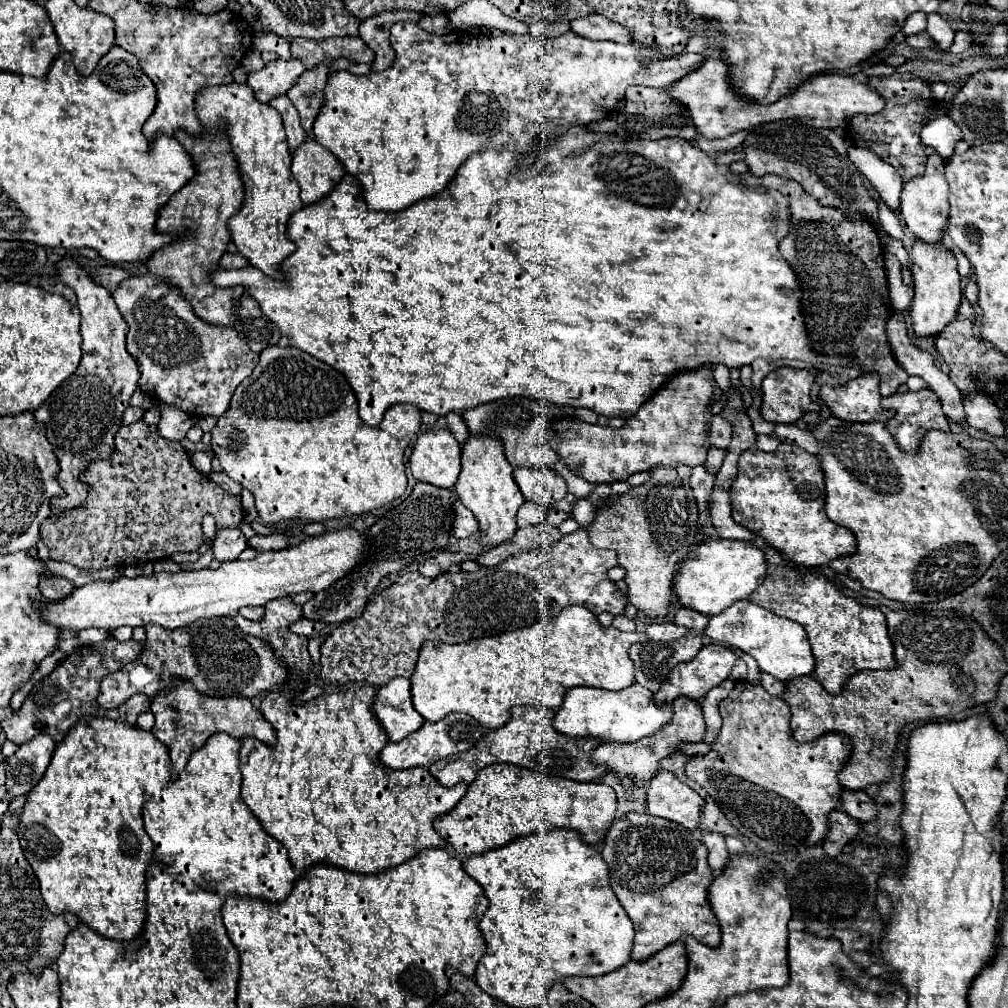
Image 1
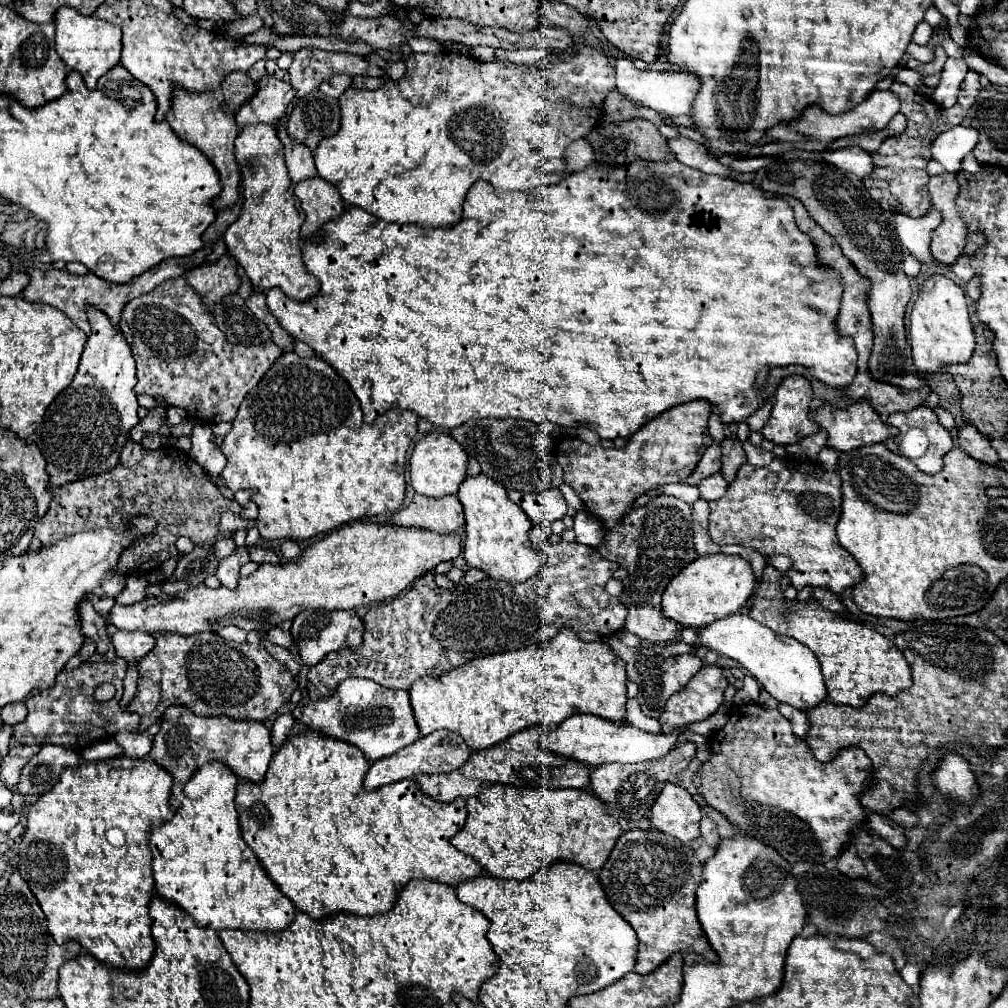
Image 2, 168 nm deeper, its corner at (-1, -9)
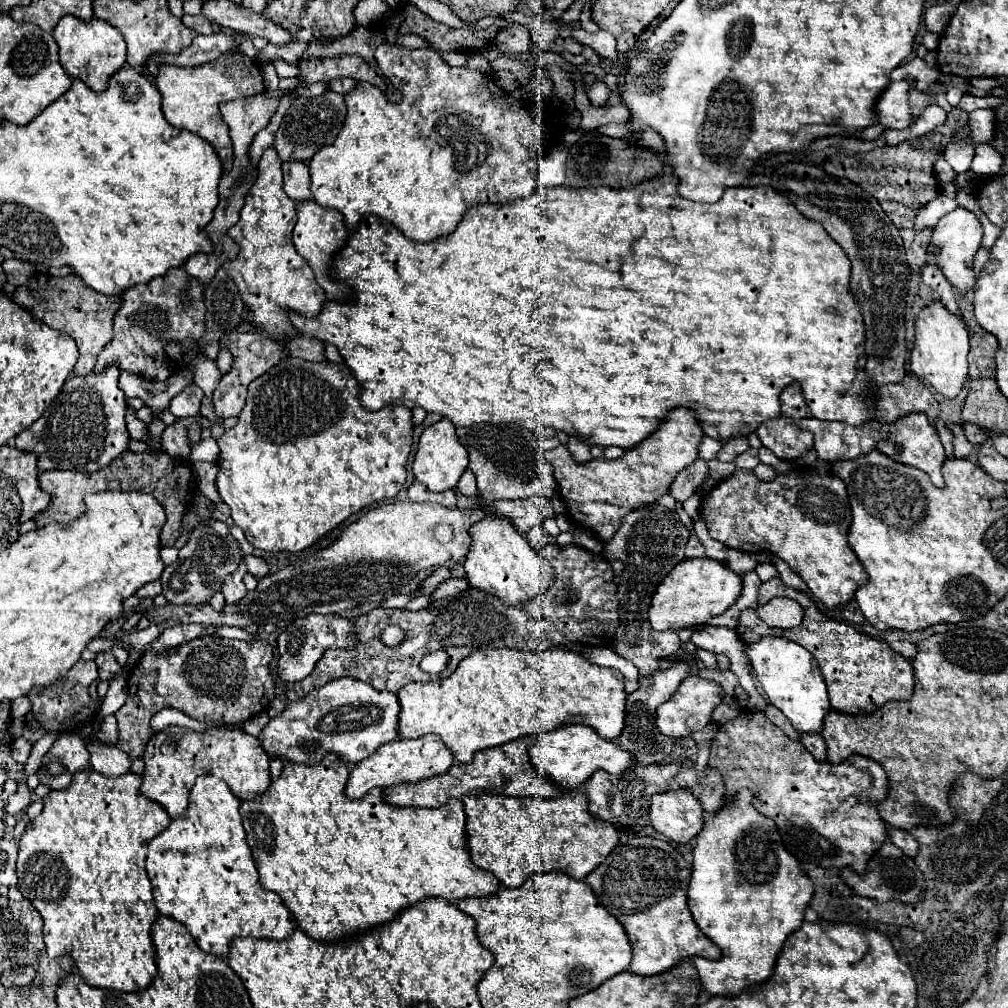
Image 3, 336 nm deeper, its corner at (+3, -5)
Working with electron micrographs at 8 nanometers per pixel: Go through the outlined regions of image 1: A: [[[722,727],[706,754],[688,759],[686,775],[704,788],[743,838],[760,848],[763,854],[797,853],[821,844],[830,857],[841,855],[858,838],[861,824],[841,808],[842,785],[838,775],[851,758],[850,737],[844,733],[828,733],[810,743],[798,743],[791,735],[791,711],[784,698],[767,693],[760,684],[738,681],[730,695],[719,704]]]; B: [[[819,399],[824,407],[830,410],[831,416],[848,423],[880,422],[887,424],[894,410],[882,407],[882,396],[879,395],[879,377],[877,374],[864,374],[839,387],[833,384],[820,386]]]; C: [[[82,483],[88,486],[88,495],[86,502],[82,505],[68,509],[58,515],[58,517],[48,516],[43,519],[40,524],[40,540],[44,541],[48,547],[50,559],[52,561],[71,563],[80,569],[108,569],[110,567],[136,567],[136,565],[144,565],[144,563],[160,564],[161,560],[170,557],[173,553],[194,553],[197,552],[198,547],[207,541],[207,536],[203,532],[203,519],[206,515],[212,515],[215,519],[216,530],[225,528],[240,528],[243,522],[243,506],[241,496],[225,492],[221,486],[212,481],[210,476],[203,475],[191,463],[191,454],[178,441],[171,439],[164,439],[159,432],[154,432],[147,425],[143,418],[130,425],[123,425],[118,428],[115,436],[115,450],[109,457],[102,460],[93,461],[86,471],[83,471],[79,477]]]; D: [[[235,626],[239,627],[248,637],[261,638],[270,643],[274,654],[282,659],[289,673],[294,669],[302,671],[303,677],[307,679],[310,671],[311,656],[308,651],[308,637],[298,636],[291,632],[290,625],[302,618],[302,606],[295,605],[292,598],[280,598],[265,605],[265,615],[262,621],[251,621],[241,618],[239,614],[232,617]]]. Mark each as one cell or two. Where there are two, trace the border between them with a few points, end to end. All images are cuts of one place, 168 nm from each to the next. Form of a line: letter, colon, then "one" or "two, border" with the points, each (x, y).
A: two, border (840, 808), (836, 808), (828, 816), (826, 838), (820, 843)
B: one
C: one
D: one

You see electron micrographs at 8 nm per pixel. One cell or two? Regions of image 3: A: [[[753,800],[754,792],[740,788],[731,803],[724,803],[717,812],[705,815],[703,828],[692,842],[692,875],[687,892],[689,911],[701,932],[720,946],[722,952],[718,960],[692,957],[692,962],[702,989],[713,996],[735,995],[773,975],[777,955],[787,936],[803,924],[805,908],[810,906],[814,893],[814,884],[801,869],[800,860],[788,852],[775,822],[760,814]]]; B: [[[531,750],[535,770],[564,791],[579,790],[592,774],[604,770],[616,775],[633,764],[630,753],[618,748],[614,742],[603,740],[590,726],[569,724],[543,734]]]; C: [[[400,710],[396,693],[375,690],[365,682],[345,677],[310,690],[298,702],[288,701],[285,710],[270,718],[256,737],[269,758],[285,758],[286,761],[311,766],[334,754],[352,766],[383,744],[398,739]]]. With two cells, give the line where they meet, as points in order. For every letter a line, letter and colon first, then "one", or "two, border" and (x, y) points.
A: one
B: one
C: one

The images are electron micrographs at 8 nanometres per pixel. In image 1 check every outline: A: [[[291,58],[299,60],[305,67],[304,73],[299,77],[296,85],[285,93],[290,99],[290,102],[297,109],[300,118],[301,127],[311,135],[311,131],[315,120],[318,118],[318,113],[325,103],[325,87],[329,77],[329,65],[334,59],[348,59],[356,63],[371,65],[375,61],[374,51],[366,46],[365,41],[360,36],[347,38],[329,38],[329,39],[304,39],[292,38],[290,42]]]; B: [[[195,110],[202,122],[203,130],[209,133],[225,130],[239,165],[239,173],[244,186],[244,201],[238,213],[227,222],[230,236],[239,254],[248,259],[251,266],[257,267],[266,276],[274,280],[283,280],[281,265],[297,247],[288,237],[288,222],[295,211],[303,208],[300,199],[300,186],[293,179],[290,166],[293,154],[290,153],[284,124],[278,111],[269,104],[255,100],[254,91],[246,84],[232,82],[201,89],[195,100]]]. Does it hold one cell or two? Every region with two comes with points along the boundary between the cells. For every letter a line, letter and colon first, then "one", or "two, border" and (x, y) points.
A: two, border (330, 62), (325, 61), (313, 69), (305, 70)
B: one

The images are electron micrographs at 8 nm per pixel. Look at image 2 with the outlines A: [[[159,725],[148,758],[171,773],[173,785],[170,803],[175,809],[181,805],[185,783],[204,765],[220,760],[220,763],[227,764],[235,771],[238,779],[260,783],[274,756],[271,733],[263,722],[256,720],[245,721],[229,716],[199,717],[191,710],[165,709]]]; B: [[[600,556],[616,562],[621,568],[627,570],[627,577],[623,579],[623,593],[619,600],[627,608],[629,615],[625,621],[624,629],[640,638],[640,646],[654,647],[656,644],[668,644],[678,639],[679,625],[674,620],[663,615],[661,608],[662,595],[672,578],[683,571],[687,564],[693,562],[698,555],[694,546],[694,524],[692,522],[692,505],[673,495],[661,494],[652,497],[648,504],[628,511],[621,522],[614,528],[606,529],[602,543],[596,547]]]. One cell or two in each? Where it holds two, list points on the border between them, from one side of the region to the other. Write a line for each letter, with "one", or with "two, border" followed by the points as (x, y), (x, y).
A: one
B: one

